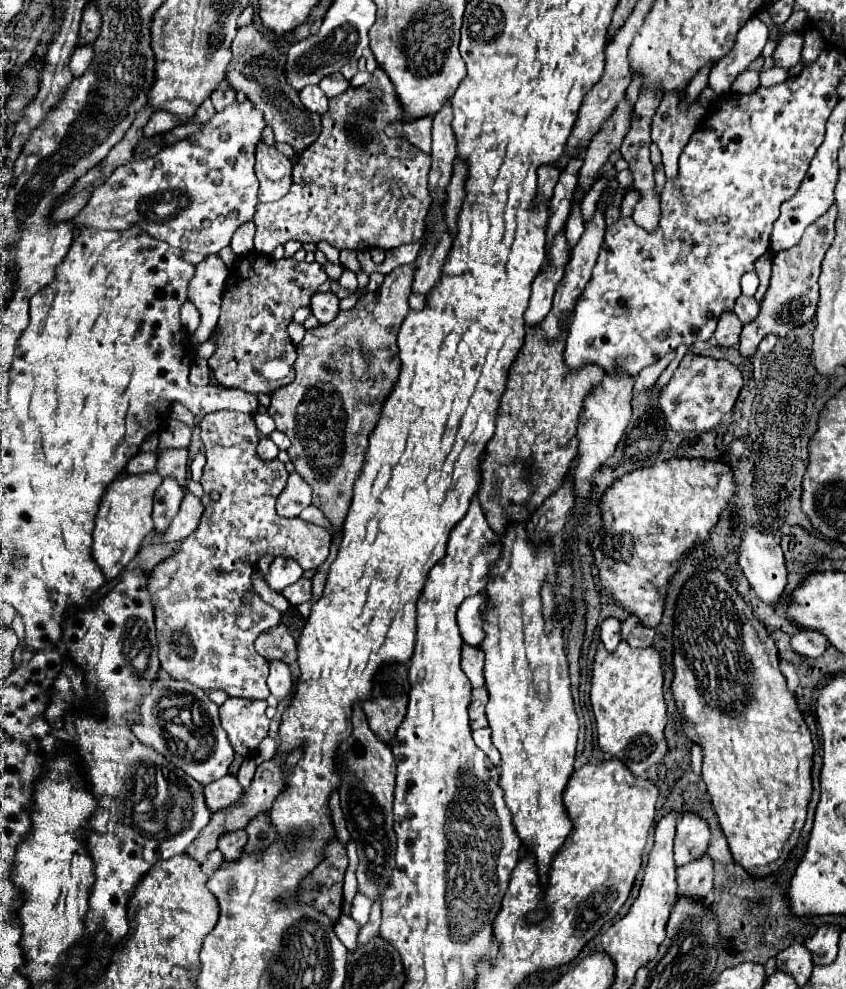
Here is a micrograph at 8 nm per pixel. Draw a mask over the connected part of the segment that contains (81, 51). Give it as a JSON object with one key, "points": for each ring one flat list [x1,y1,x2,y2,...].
{"points":[[79,45,71,57,71,73,73,75,81,75,85,71,85,67,91,65,91,59,93,59,93,47,91,45]]}

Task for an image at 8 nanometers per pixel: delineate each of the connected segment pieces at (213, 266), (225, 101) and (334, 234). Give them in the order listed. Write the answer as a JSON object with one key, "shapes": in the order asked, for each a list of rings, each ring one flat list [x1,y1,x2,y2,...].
{"shapes":[[[209,255,195,269,195,277,189,283,189,301,201,313,201,325,191,335,191,343,195,347,199,347,209,339,211,327,219,319,219,307,221,307,221,297,223,297,227,277,229,271,223,265,219,255]],[[227,87,225,91,215,89,213,95,211,95,211,101,213,101,215,111,223,111,227,105,231,105,235,101,235,89,231,89,231,87]],[[381,67,375,69,375,73,371,75,371,81,365,85,365,87,359,87,359,89,353,89,349,87,347,91,343,91,341,95,329,99,329,109,327,113,321,115,321,123,323,123,323,129,321,129,321,135,319,139,307,147,299,161,293,165,293,185,289,189,289,193,279,199,279,201,273,201,273,203,259,203,257,205,257,213,255,213,255,251,257,253,265,253,265,255,271,255,275,251,277,245,283,245,287,241,299,241,299,243,319,243,319,241,327,241,329,245,333,245,335,249,373,249,373,247,379,247,383,251,389,251,389,249,395,249,395,247,401,247,405,243,413,243,413,241,421,241,423,235,425,235,425,217,427,217,427,211,431,207,431,201,429,201,429,193,427,193,427,175,429,175,429,169,431,169,431,159,427,153,411,153,411,145,405,143,401,137,395,137,395,139,389,139,383,129,385,125,393,123,393,121,401,121,401,115,403,115,403,109,395,97,395,91,393,91,393,83,389,81,389,77,385,75,385,71,381,71]]]}

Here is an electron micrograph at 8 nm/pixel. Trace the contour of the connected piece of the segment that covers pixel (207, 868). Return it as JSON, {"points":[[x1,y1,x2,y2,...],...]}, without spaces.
{"points":[[216,849,215,851,211,852,205,863,202,865,202,870,203,872,207,875,210,876,212,873,219,868,223,861,223,855,219,851,219,849]]}

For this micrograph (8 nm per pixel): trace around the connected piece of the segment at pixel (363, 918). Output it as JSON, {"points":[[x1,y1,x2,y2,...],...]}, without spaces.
{"points":[[357,893,351,905,350,916,359,925,365,925,369,920,372,903,373,901,371,899,367,899,367,897,363,897,363,895]]}

